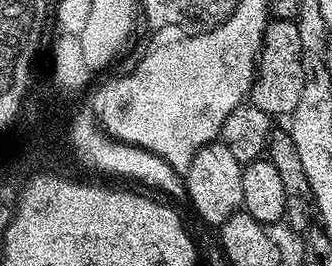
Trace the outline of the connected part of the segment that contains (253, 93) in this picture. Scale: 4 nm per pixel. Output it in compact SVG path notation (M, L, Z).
M273 19L266 26L265 36L261 42L261 53L255 64L253 88L249 90L247 99L250 104L263 113L274 117L288 117L303 88L303 64L301 62L299 29L293 19Z

